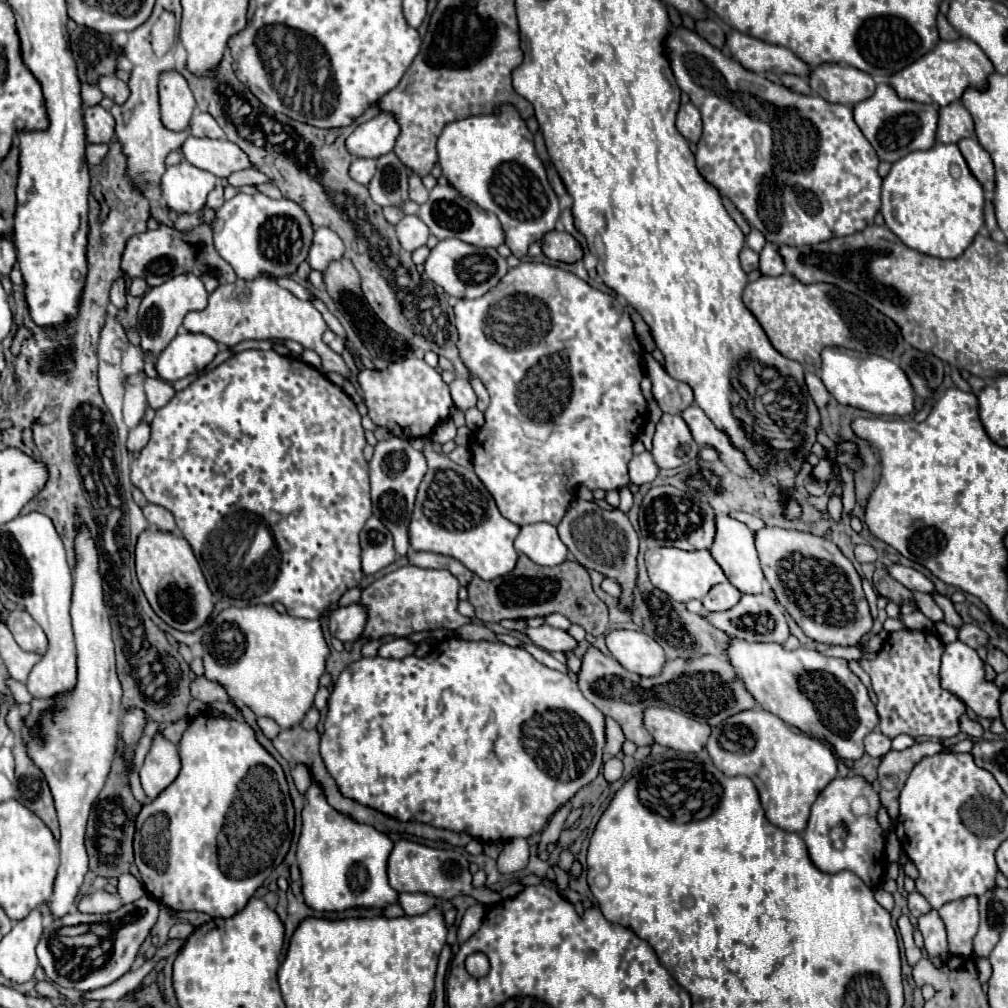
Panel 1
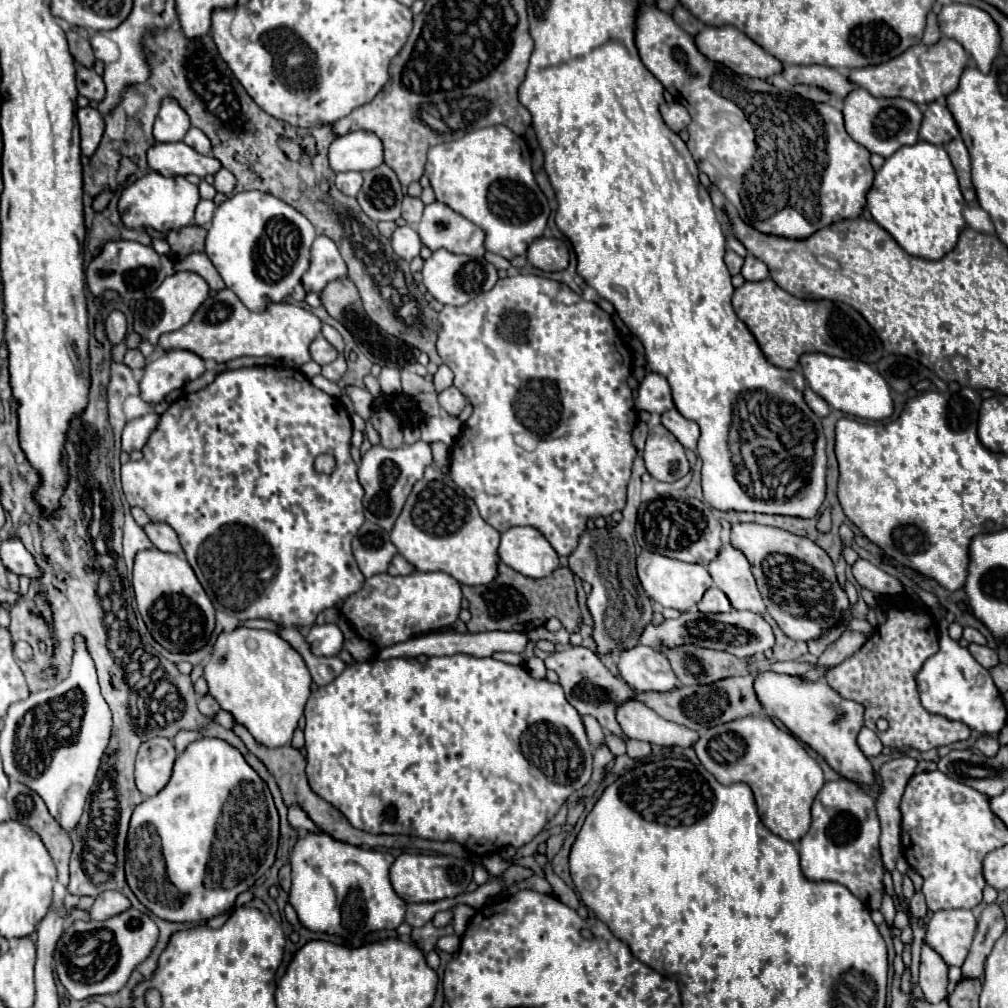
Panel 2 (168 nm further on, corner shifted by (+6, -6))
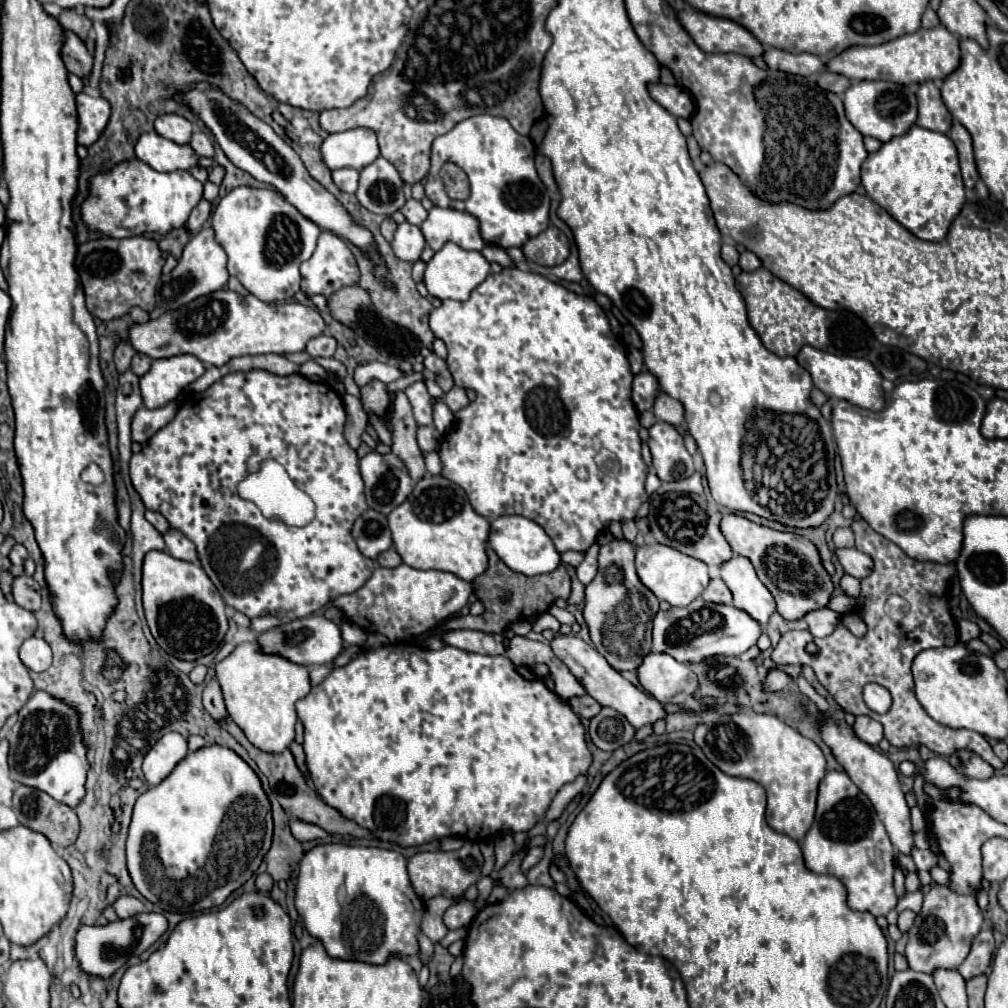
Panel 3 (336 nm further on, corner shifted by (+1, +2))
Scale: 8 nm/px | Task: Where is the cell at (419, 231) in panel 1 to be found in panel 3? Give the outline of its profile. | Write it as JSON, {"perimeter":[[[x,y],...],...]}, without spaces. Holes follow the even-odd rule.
{"perimeter":[[[403,222],[397,226],[397,232],[395,232],[395,238],[391,240],[391,246],[393,246],[393,252],[399,260],[415,262],[415,260],[419,260],[423,248],[425,248],[425,240],[423,240],[419,226]]]}

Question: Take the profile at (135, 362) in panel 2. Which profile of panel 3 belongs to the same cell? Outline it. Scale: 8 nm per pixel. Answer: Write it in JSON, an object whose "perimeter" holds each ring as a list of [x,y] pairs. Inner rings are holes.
{"perimeter":[[[135,354],[133,356],[133,362],[131,362],[131,370],[137,374],[137,376],[143,376],[151,366],[151,358],[149,356],[143,356],[143,354]]]}

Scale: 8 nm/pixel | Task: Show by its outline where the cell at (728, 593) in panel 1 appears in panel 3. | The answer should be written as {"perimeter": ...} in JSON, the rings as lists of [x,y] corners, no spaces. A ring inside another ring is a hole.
{"perimeter":[[[715,578],[705,588],[703,600],[715,602],[715,604],[731,604],[731,592],[729,592],[729,588],[725,586],[725,582],[721,578]]]}

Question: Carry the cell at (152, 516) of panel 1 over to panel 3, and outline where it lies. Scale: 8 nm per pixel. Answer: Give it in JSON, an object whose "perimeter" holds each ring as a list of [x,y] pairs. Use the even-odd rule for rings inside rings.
{"perimeter":[[[169,530],[163,538],[165,538],[167,550],[169,550],[169,554],[173,558],[185,560],[185,562],[199,562],[197,548],[195,548],[195,544],[185,534],[181,534],[179,530]]]}

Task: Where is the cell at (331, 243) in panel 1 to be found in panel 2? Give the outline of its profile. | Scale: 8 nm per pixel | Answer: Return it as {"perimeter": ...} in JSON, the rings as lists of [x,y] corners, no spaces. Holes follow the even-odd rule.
{"perimeter":[[[318,236],[312,244],[310,268],[302,276],[302,284],[306,292],[320,292],[330,280],[342,276],[346,276],[346,264],[336,244],[326,236]]]}

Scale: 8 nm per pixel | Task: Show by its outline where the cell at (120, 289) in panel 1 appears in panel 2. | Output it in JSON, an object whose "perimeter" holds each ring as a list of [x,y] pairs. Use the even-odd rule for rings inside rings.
{"perimeter":[[[112,310],[106,318],[106,334],[112,344],[118,344],[126,336],[126,316],[120,310]]]}

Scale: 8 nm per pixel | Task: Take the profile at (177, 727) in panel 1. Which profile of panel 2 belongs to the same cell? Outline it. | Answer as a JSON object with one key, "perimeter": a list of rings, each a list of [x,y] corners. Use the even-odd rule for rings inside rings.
{"perimeter":[[[182,730],[182,732],[178,732],[178,734],[174,736],[174,740],[172,740],[172,742],[174,742],[174,748],[178,750],[178,754],[180,754],[190,742],[194,742],[198,736],[200,736],[198,732],[190,732],[190,730]]]}

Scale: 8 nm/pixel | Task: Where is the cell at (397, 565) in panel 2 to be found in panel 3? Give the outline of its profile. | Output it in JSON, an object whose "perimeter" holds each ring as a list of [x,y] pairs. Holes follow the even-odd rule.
{"perimeter":[[[389,548],[389,550],[385,550],[383,554],[377,556],[377,564],[387,566],[387,568],[395,568],[395,566],[401,564],[401,556],[395,552],[395,548]]]}

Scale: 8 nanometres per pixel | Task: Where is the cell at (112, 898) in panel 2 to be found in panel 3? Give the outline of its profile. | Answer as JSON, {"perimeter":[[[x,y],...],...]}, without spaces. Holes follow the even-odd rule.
{"perimeter":[[[121,896],[113,904],[113,908],[115,908],[115,912],[117,912],[119,918],[131,918],[131,916],[137,916],[137,914],[145,912],[143,904],[137,898],[133,898],[133,896]]]}

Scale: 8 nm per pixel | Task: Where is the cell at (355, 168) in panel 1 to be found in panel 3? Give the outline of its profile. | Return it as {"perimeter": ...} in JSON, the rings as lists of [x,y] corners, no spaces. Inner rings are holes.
{"perimeter":[[[341,168],[333,172],[333,182],[339,190],[353,194],[357,190],[357,182],[359,182],[359,170],[353,168]]]}

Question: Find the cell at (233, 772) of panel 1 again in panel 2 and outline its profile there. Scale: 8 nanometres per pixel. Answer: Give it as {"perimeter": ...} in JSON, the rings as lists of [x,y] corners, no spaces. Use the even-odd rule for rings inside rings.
{"perimeter":[[[202,736],[198,740],[194,740],[192,744],[186,746],[186,750],[176,758],[174,762],[174,772],[172,772],[172,778],[170,782],[152,798],[146,798],[142,804],[136,806],[134,814],[132,814],[132,820],[130,820],[130,832],[128,832],[128,848],[126,848],[126,880],[128,880],[128,886],[132,888],[132,892],[136,894],[136,898],[158,918],[162,920],[168,920],[168,922],[204,922],[208,918],[214,918],[214,916],[220,916],[220,914],[226,914],[234,908],[236,904],[236,898],[238,894],[242,894],[244,890],[252,888],[254,882],[266,874],[266,870],[274,864],[276,860],[276,848],[278,848],[278,824],[280,824],[280,818],[278,818],[278,812],[276,812],[276,806],[274,806],[274,800],[272,800],[272,794],[266,786],[266,782],[256,774],[256,770],[244,760],[244,756],[238,752],[238,748],[234,748],[232,744],[226,744],[224,740],[218,740],[218,738],[208,738],[208,736]],[[162,854],[164,854],[164,862],[166,862],[166,874],[170,878],[170,882],[174,884],[174,892],[168,892],[164,894],[162,890]]]}

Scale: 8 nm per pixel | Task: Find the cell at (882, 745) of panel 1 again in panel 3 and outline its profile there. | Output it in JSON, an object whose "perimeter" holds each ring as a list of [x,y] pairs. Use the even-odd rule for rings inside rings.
{"perimeter":[[[857,716],[853,722],[853,732],[871,746],[877,746],[883,740],[883,726],[869,716]]]}

